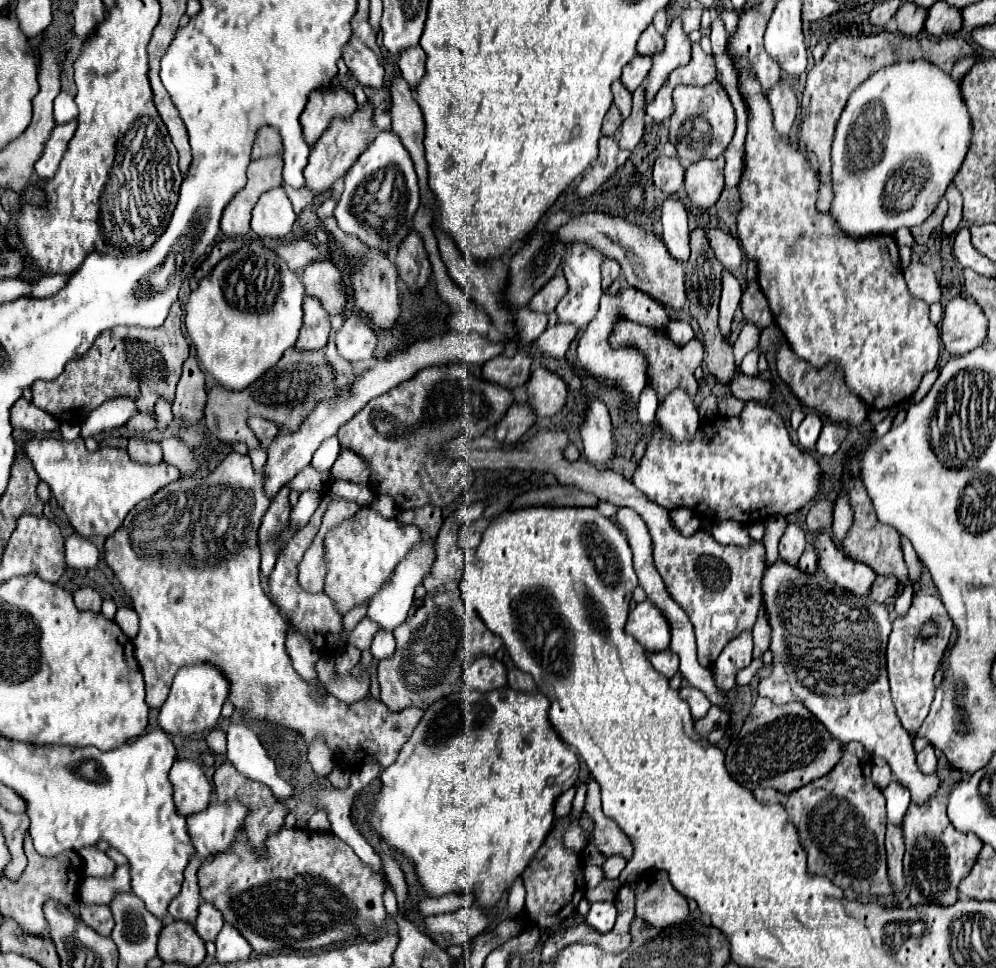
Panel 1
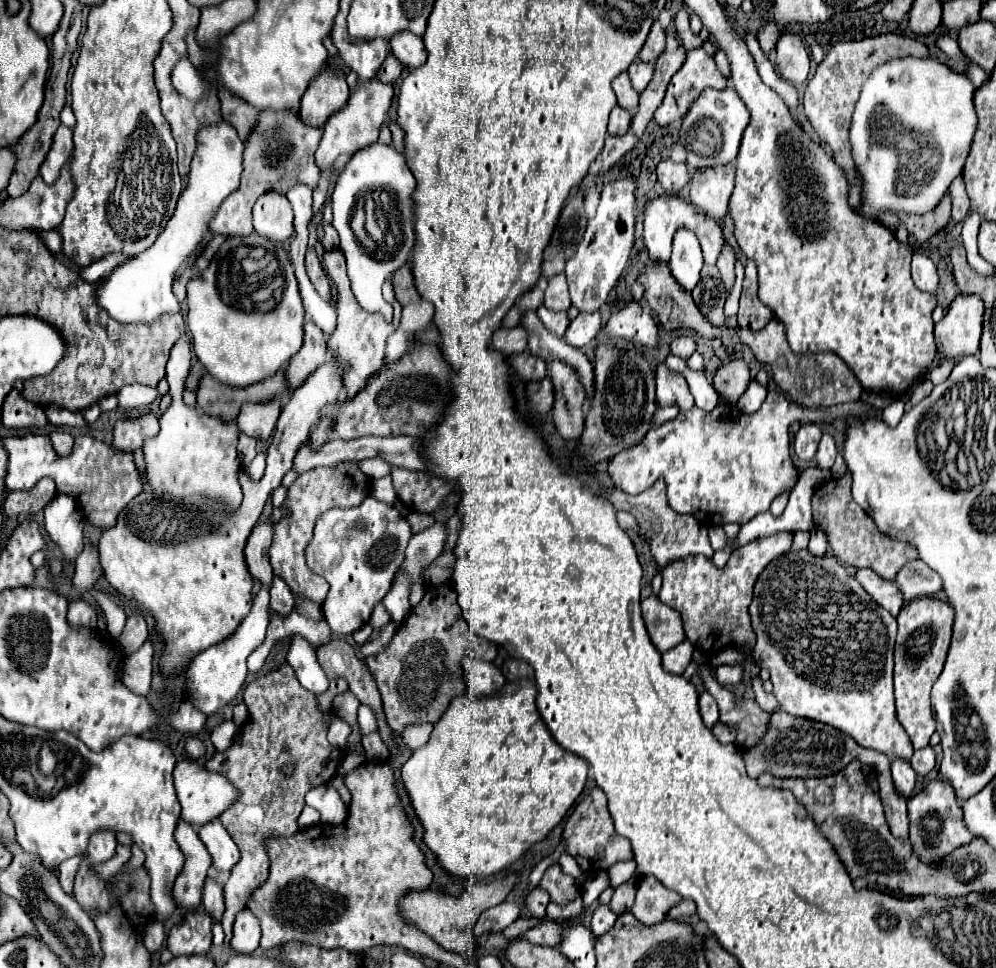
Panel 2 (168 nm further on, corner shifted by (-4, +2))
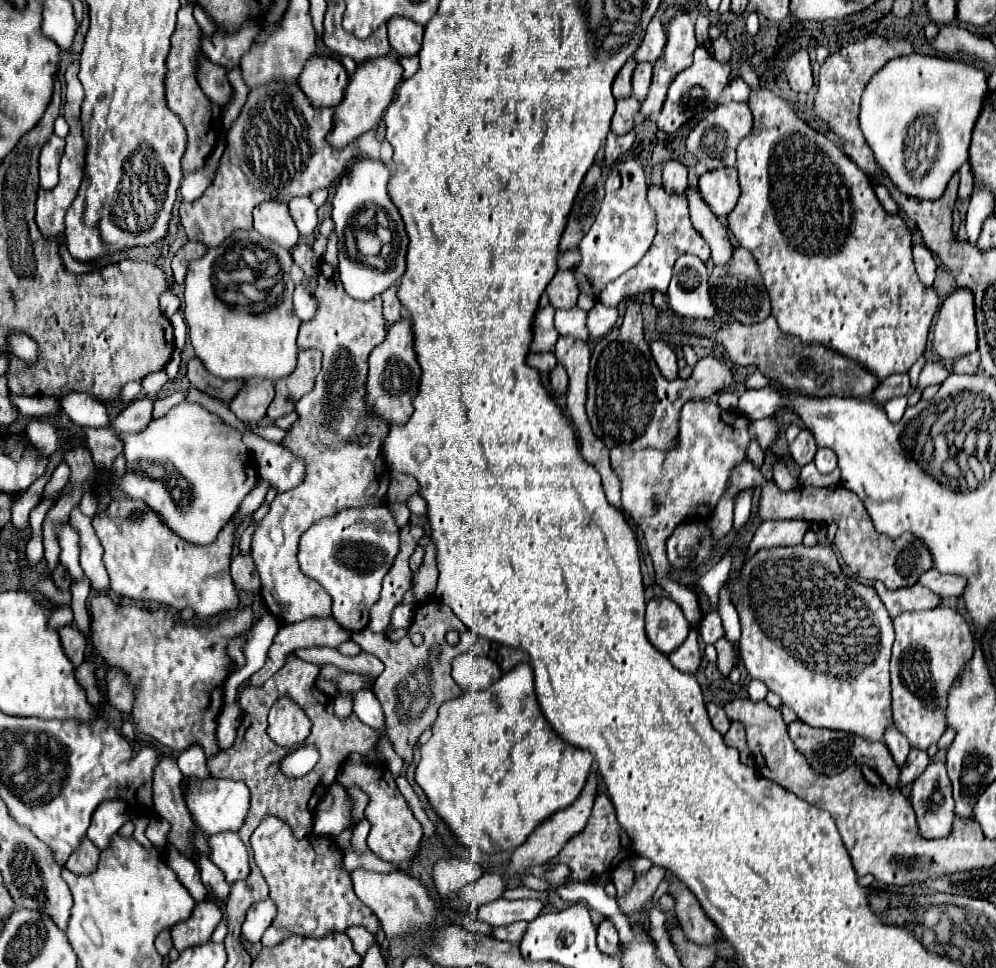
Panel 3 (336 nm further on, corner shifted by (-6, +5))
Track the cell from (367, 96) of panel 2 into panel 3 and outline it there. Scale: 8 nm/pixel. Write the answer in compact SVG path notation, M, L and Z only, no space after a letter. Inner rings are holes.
M386 55L382 59L370 59L370 63L358 65L356 73L350 75L350 83L348 83L342 103L334 109L334 127L326 135L328 143L334 149L342 149L342 147L350 145L352 141L356 141L362 133L376 129L386 107L392 103L394 91L400 81L402 81L402 67L390 55Z

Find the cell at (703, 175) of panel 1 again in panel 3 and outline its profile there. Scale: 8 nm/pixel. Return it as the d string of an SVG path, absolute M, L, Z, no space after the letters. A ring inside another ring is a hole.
M720 167L704 173L698 181L698 189L712 213L718 219L726 219L726 215L734 209L738 201L736 167Z

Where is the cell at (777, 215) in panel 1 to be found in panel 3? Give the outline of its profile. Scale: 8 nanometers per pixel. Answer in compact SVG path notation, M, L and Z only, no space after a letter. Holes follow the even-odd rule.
M760 85L758 89L750 89L748 105L754 113L754 127L752 127L750 135L746 135L736 149L738 151L736 169L738 169L738 179L740 179L740 199L734 207L734 211L728 215L728 229L734 233L738 245L742 245L744 249L748 249L754 255L758 269L760 269L760 275L764 279L766 291L770 295L772 315L776 317L778 327L784 333L800 337L802 343L808 343L808 345L820 343L820 345L832 347L840 355L850 357L856 363L860 363L862 367L866 367L880 381L894 375L894 373L908 373L908 369L914 365L914 361L926 349L930 323L932 323L932 317L938 309L938 295L934 289L924 287L914 271L912 239L910 239L910 231L908 231L906 223L902 221L902 217L898 217L898 215L892 217L884 211L884 207L880 205L880 201L874 193L874 187L872 187L868 175L862 169L858 169L830 139L826 139L824 135L810 129L784 99L776 97L770 89Z

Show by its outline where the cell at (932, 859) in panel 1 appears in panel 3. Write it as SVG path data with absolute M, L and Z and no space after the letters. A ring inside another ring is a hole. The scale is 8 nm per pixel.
M930 763L924 775L914 781L910 803L924 839L938 839L952 833L956 813L952 785L944 763Z

